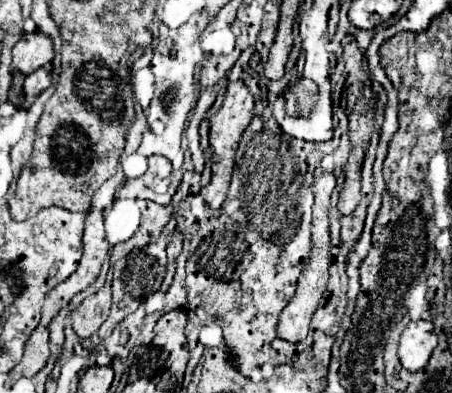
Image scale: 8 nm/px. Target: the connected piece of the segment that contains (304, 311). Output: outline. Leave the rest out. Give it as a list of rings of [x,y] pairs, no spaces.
[[[321,174],[319,178],[315,178],[313,184],[313,194],[315,194],[315,204],[313,204],[313,222],[311,222],[311,254],[309,254],[309,262],[303,262],[303,270],[297,282],[297,292],[291,298],[291,302],[283,308],[281,316],[279,316],[279,324],[277,324],[277,334],[279,338],[297,344],[301,340],[305,340],[307,332],[309,332],[309,322],[313,312],[317,310],[317,304],[327,288],[327,268],[332,260],[329,256],[329,198],[331,192],[335,188],[335,176],[333,174]]]

